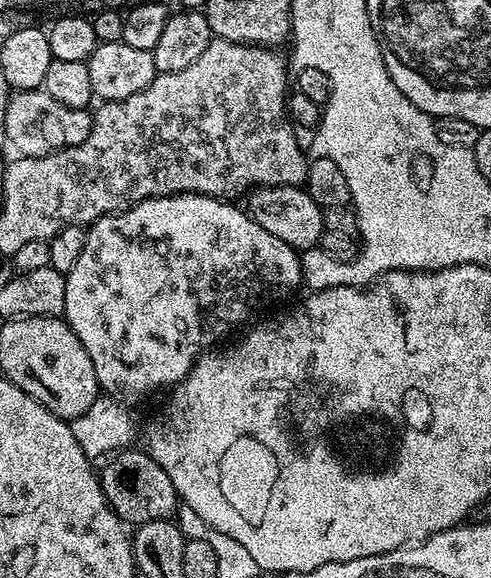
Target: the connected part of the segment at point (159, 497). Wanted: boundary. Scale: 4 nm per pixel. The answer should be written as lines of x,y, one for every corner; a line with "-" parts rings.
117,451
107,461
109,464
104,469
99,469
100,488
106,502
128,526
175,517
178,512
178,497
174,482
170,482
170,474
166,474
166,470
162,470
162,466
158,466
158,462
154,462
147,451
132,451

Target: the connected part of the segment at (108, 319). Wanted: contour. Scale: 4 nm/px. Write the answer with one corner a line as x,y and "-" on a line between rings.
183,192
181,196
151,196
148,200
138,202
133,208
127,208
125,212
116,212
113,216
95,220
88,228
86,247
78,257
74,270
65,275
66,302
62,316
68,321
74,334
78,334
78,342
86,346
90,362
94,362
94,374
105,393
119,394
121,397
144,396
147,392
158,391
159,388
171,389
186,378
196,359
205,350
239,333
255,312
260,312
263,308
268,308
271,304
276,304
279,300
284,300
301,290
304,283
300,265
301,253
264,230
243,207
235,208
234,205
235,203
222,200
219,196
200,196
197,192

